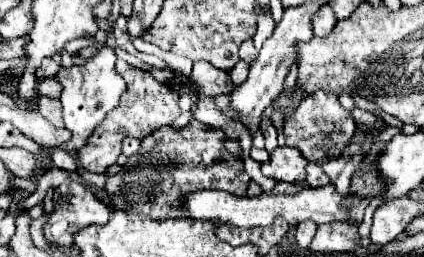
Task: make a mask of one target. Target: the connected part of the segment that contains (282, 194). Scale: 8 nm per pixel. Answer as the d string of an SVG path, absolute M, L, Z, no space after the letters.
M278 183L272 191L262 193L258 197L232 197L230 193L224 193L224 191L198 191L198 193L186 195L184 205L192 219L220 221L220 223L230 223L230 225L238 225L238 227L270 225L276 215L284 217L290 225L312 219L318 225L332 223L332 221L350 221L358 227L362 223L364 209L368 207L370 199L362 199L358 205L346 207L344 199L350 195L352 193L340 195L332 183L318 187L318 189L312 189L306 183Z

